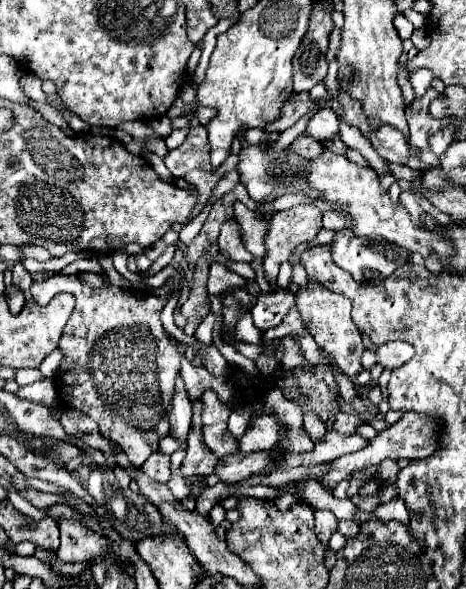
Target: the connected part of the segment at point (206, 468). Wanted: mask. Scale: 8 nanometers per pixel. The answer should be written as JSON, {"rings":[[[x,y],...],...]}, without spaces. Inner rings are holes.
{"rings":[[[202,400],[192,402],[190,440],[188,440],[188,448],[186,448],[186,458],[180,468],[180,474],[186,480],[210,476],[210,474],[214,474],[214,470],[218,466],[218,456],[212,450],[206,450],[206,444],[202,438],[202,410],[204,410]]]}

